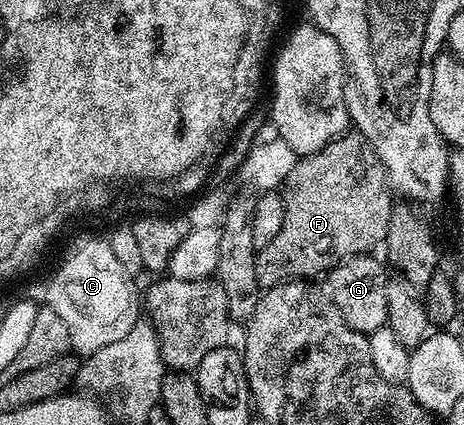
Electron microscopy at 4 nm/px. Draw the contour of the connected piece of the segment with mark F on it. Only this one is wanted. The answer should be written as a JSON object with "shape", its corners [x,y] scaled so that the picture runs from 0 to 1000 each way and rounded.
{"shape":[[[748,306],[735,320],[726,320],[722,329],[709,329],[690,353],[649,369],[638,381],[638,391],[629,391],[616,431],[603,445],[603,459],[612,475],[612,525],[603,529],[603,544],[597,546],[595,560],[586,560],[586,569],[578,569],[578,579],[554,586],[554,602],[550,607],[552,664],[556,666],[558,680],[565,682],[588,678],[595,668],[606,668],[636,654],[677,654],[668,649],[681,647],[683,640],[688,645],[700,645],[713,631],[722,631],[724,624],[737,619],[739,612],[748,612],[754,602],[776,602],[795,595],[800,588],[806,588],[813,574],[817,581],[830,567],[832,553],[836,551],[836,513],[845,504],[853,478],[851,464],[845,459],[841,421],[832,407],[828,381],[819,381],[810,353],[802,353],[793,325],[778,320],[769,306]]]}

